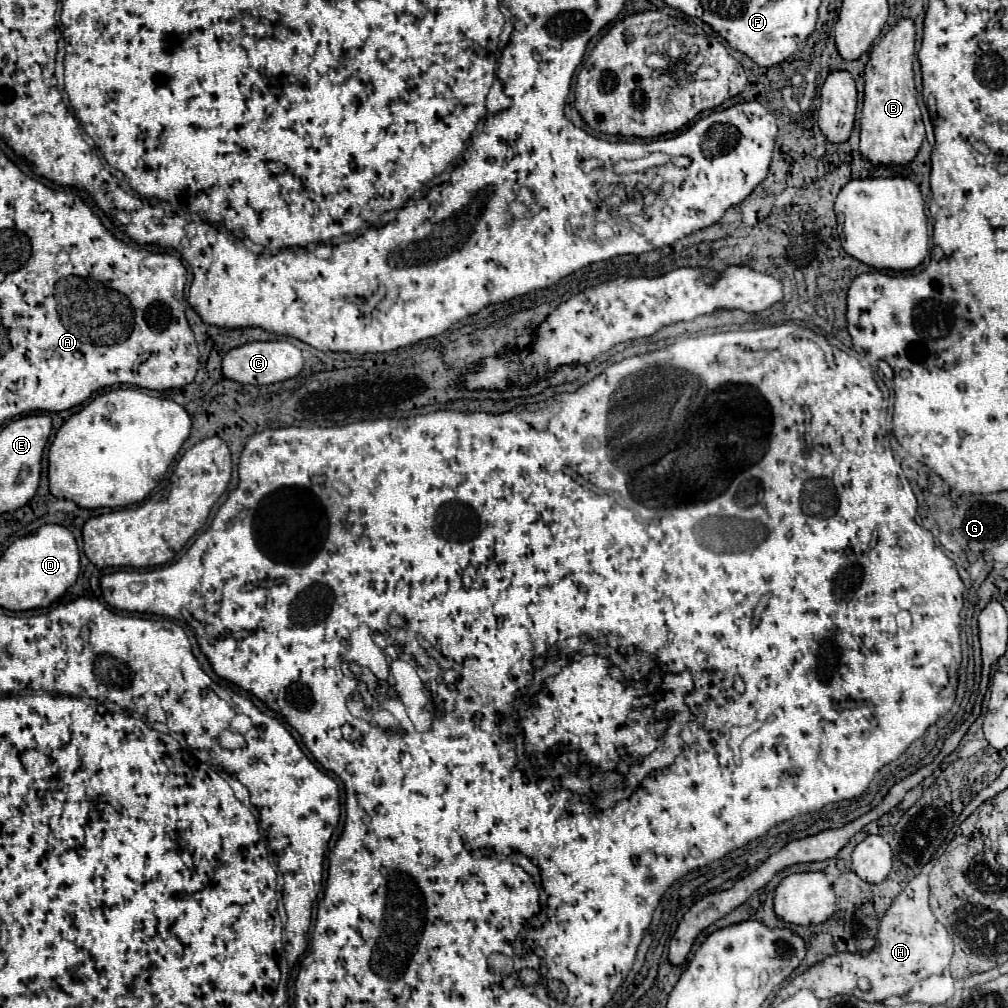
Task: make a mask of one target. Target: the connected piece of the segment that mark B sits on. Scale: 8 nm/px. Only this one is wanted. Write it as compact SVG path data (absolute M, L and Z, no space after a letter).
M901 19L871 51L865 65L865 103L860 114L859 151L873 165L907 165L925 139L913 81L915 23Z

